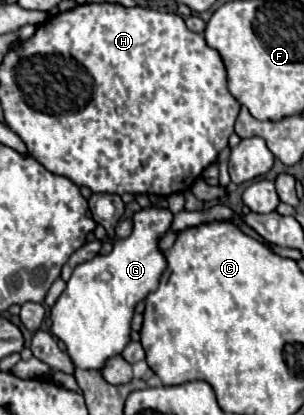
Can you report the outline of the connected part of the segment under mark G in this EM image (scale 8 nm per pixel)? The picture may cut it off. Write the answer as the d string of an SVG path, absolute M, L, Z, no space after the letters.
M145 208L145 210L139 210L133 216L133 220L135 220L135 228L133 228L131 236L125 240L115 240L113 250L107 256L97 254L93 260L87 260L87 262L75 266L75 270L67 282L67 288L63 290L63 294L51 308L51 320L53 320L51 332L53 332L53 336L57 336L59 340L65 342L67 354L71 356L71 360L75 362L77 368L101 372L109 358L121 354L121 350L131 340L129 338L131 318L133 318L137 302L145 300L153 290L157 290L159 278L167 266L165 256L159 250L159 240L171 230L173 214L163 208Z

